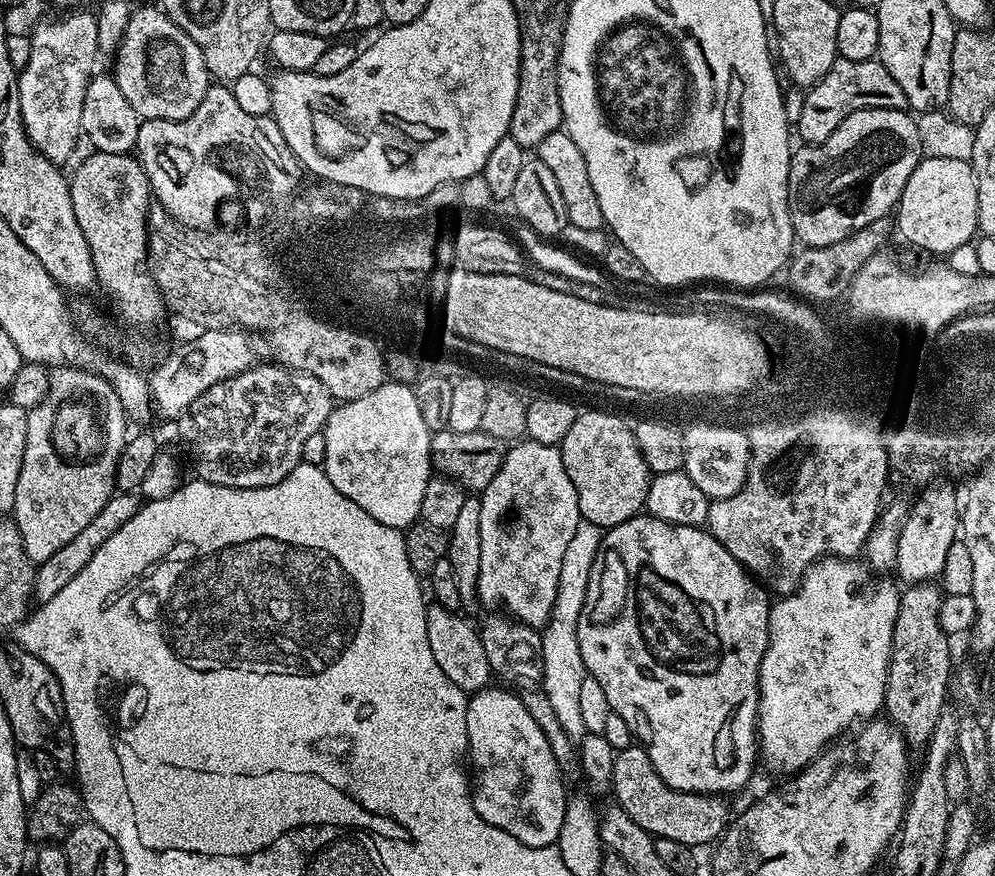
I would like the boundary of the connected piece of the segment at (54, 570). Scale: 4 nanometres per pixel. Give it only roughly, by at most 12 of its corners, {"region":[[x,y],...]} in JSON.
{"region":[[117,491],[72,541],[35,565],[32,595],[50,602],[142,503]]}

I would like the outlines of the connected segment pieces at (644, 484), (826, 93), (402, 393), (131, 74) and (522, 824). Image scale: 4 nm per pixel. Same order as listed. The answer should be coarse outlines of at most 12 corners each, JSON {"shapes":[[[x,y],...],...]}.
{"shapes":[[[581,411],[558,447],[583,519],[647,505],[650,473],[622,417]],[[839,58],[804,93],[794,125],[821,144],[850,114],[908,108],[879,59]],[[404,382],[337,403],[334,490],[382,526],[420,520],[432,431]],[[159,7],[131,13],[114,77],[139,117],[185,120],[202,50]],[[504,686],[471,693],[474,810],[555,845],[569,802],[542,726]]]}

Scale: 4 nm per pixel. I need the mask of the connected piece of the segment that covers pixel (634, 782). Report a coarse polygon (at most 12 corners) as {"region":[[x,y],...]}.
{"region":[[647,751],[616,754],[610,785],[653,838],[719,841],[716,794],[666,786]]}

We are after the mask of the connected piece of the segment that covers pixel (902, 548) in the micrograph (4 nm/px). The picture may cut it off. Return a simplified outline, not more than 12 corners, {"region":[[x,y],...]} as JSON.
{"region":[[944,484],[911,501],[894,569],[905,585],[943,577],[960,506]]}

